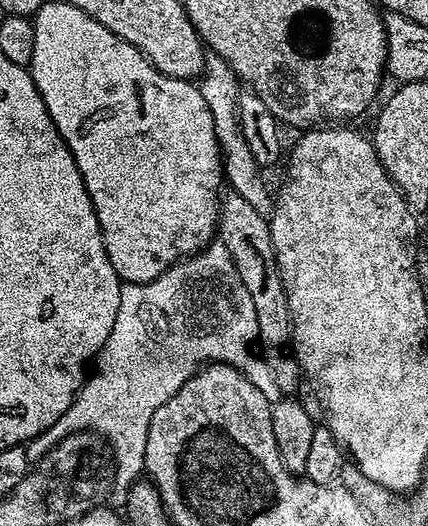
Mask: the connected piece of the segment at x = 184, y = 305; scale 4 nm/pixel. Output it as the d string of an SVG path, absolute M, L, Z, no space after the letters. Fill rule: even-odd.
M211 240L202 252L178 261L148 283L123 284L120 307L116 311L116 319L109 327L110 333L106 341L93 358L94 369L92 365L92 372L83 380L72 407L68 407L68 411L64 411L64 415L60 415L60 419L56 419L52 427L26 442L24 448L31 462L39 461L44 454L52 451L57 441L64 440L70 433L93 431L105 442L109 452L110 449L114 452L119 479L126 481L125 483L136 481L146 467L144 451L152 415L156 415L160 406L168 403L168 399L172 399L172 395L176 395L176 391L184 387L191 375L207 363L240 367L250 380L262 386L262 392L270 402L279 400L280 394L273 375L256 352L258 324L256 307L252 307L252 295L242 286L242 280L234 269L234 260L228 255L221 240Z

